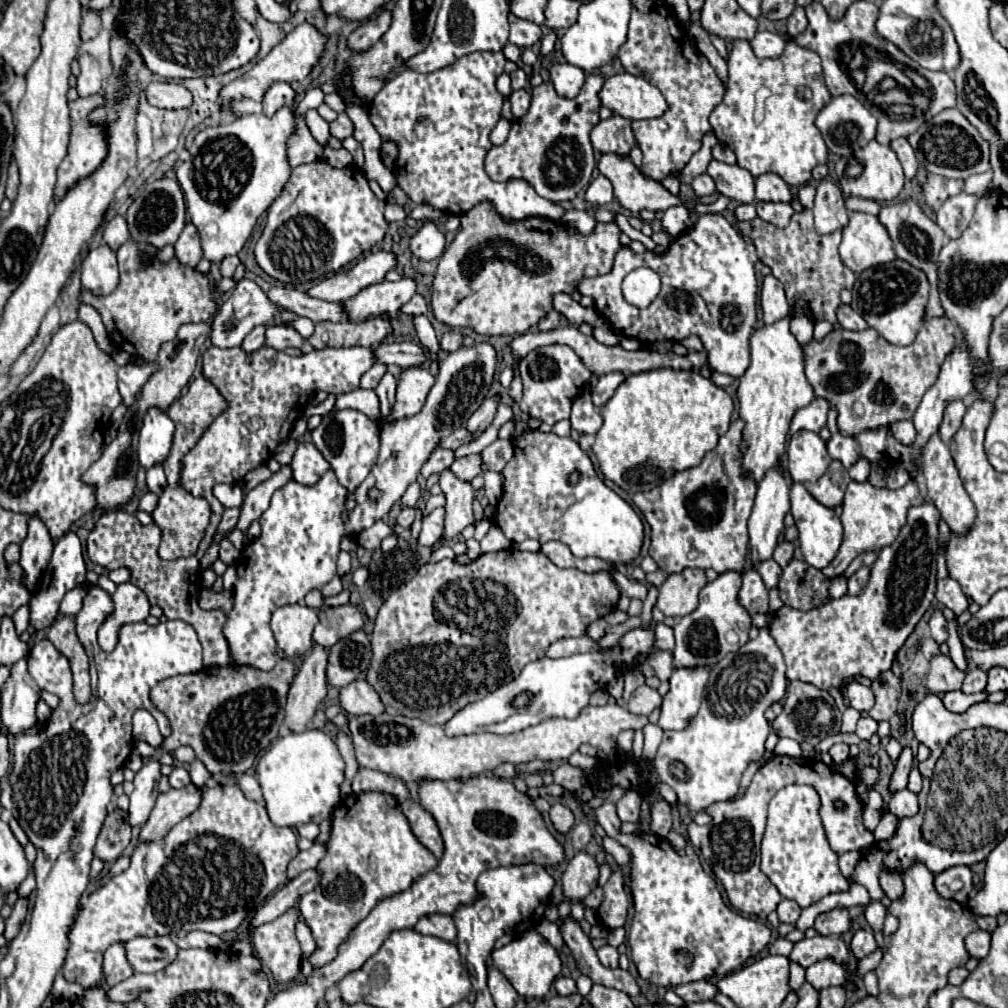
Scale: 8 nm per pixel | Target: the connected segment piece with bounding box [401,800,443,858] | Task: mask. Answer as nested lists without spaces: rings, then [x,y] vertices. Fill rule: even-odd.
[[[405,800],[401,802],[401,810],[405,814],[405,818],[409,820],[411,832],[415,834],[415,838],[435,856],[441,858],[443,856],[443,840],[439,834],[439,828],[433,820],[433,816],[417,802],[413,800]]]

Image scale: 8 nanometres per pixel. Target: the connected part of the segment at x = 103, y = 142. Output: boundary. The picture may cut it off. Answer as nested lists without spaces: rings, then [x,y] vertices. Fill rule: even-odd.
[[[93,94],[87,98],[77,98],[75,102],[69,102],[69,110],[71,110],[71,122],[73,122],[73,130],[71,130],[71,142],[69,142],[69,150],[67,156],[63,158],[61,166],[59,166],[59,176],[57,176],[57,186],[55,186],[55,200],[61,200],[69,188],[73,188],[81,178],[91,176],[107,158],[107,128],[103,124],[93,124],[89,122],[89,114],[91,110],[103,106],[103,96],[101,94]]]

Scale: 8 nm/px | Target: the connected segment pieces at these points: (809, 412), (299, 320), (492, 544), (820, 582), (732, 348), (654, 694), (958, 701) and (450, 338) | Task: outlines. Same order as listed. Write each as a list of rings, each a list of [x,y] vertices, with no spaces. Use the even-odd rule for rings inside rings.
[[[815,398],[809,406],[801,408],[793,422],[791,422],[791,434],[799,430],[811,430],[811,432],[821,432],[821,428],[827,424],[827,412],[829,404],[823,398]]]
[[[239,280],[233,294],[229,294],[225,298],[225,302],[219,306],[219,310],[215,312],[213,316],[213,346],[219,346],[219,348],[233,348],[233,346],[239,346],[243,342],[243,338],[255,328],[255,326],[275,326],[275,324],[291,324],[303,340],[309,340],[311,334],[313,334],[313,322],[303,318],[303,316],[297,316],[295,312],[290,312],[277,306],[275,302],[271,302],[271,298],[267,296],[267,292],[253,280]]]
[[[499,526],[491,528],[491,532],[481,540],[481,552],[487,554],[487,552],[499,552],[499,550],[505,550],[509,548],[509,540],[503,536],[503,532],[499,532]]]
[[[791,560],[779,580],[779,598],[783,604],[797,610],[811,610],[825,604],[829,590],[829,578],[821,570],[801,560]]]
[[[703,214],[689,232],[681,234],[679,238],[675,238],[671,242],[669,250],[663,256],[655,256],[649,250],[643,252],[643,254],[635,254],[627,246],[623,246],[617,252],[613,268],[611,268],[609,274],[597,276],[593,280],[577,282],[577,290],[585,296],[591,296],[595,300],[595,304],[601,306],[599,312],[605,316],[605,320],[619,334],[637,338],[643,344],[653,344],[653,342],[661,342],[661,340],[679,342],[679,340],[683,340],[691,334],[697,334],[703,340],[705,350],[711,354],[709,366],[715,368],[717,372],[739,378],[751,362],[751,358],[749,358],[749,336],[751,336],[755,322],[757,322],[757,278],[755,278],[755,268],[753,268],[755,262],[757,262],[755,248],[749,246],[743,240],[739,230],[723,214]],[[641,266],[655,270],[661,276],[661,284],[663,284],[661,294],[647,308],[635,308],[625,298],[621,298],[623,278],[631,270],[641,268]]]
[[[639,686],[627,702],[629,712],[643,714],[643,716],[649,716],[657,706],[661,706],[661,696],[655,688],[649,688],[649,686]]]
[[[955,690],[955,692],[947,692],[943,696],[943,704],[947,710],[955,712],[955,714],[961,714],[965,712],[971,704],[977,704],[977,702],[983,702],[985,700],[985,692],[977,692],[977,694],[963,694],[961,690]]]
[[[455,330],[445,332],[445,334],[441,336],[439,346],[441,346],[443,352],[455,352],[457,348],[463,346],[463,334],[461,334],[461,332],[455,332]]]

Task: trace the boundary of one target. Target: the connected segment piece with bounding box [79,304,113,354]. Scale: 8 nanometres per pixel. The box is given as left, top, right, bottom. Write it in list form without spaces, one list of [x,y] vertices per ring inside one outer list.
[[[81,304],[81,308],[79,308],[79,320],[83,320],[83,322],[91,328],[91,332],[93,332],[93,336],[95,336],[99,348],[103,348],[107,354],[111,354],[111,352],[113,352],[113,348],[111,348],[111,338],[109,338],[107,330],[105,330],[105,326],[103,326],[103,322],[101,322],[99,312],[97,312],[93,306],[89,306],[89,304]]]

